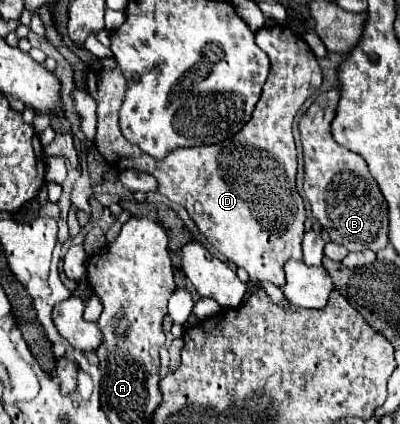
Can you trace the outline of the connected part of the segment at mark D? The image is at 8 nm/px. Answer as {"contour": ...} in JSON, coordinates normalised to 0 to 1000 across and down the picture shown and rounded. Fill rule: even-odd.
{"contour":[[[688,57],[673,66],[653,66],[643,75],[643,108],[663,118],[663,127],[673,132],[678,160],[628,283],[603,302],[598,316],[588,316],[583,325],[553,340],[503,344],[503,349],[443,349],[423,358],[408,377],[378,373],[353,349],[303,325],[293,297],[293,259],[303,250],[303,226],[313,226],[313,189],[283,137],[253,137],[218,156],[218,217],[243,241],[238,344],[248,363],[273,382],[273,392],[298,406],[343,401],[383,415],[398,434],[393,453],[423,467],[428,476],[468,491],[498,547],[533,575],[543,594],[553,594],[583,623],[613,632],[628,660],[673,660],[703,679],[713,670],[708,623],[718,613],[753,613],[753,566],[758,566],[758,524],[763,524],[758,472],[738,443],[743,358],[728,316],[728,292],[753,245],[778,222],[788,222],[793,208],[803,203],[803,160],[793,151],[788,127],[763,104],[763,94],[748,80],[738,80],[723,61]]]}

